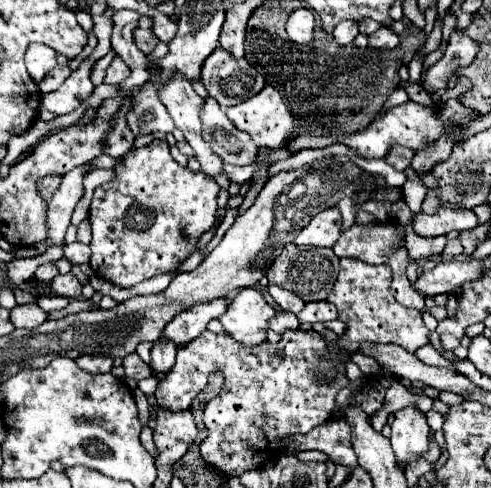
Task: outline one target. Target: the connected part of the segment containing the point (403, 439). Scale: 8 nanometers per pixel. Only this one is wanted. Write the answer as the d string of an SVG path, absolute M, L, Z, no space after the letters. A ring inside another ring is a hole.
M402 408L394 412L390 442L396 454L396 464L400 470L406 470L412 462L420 458L428 450L428 434L430 426L426 424L426 416L418 408Z

